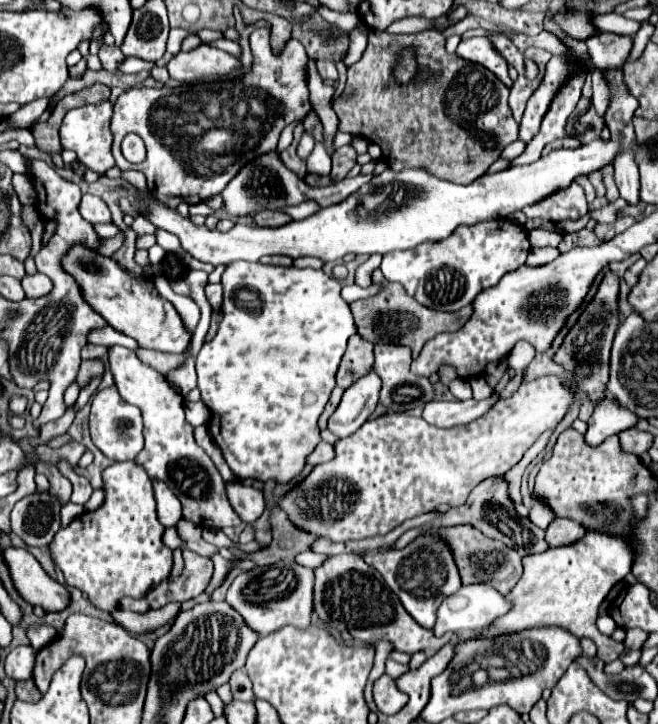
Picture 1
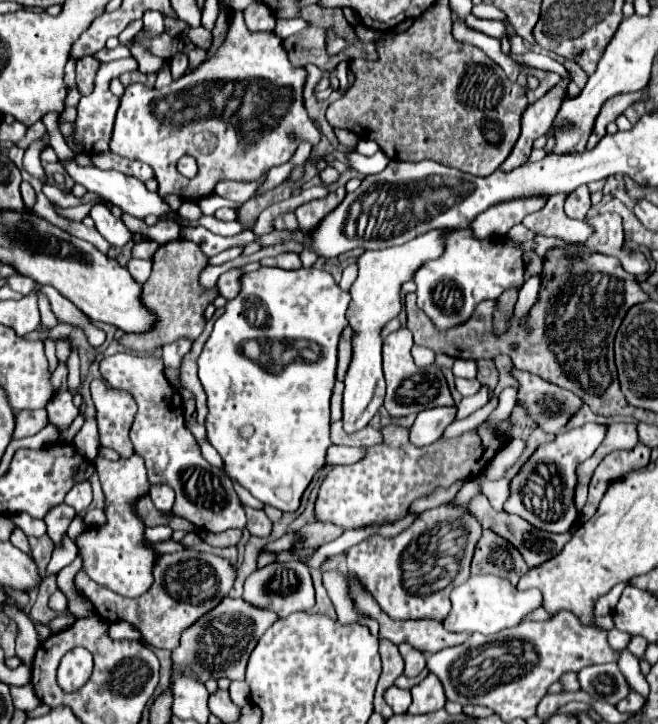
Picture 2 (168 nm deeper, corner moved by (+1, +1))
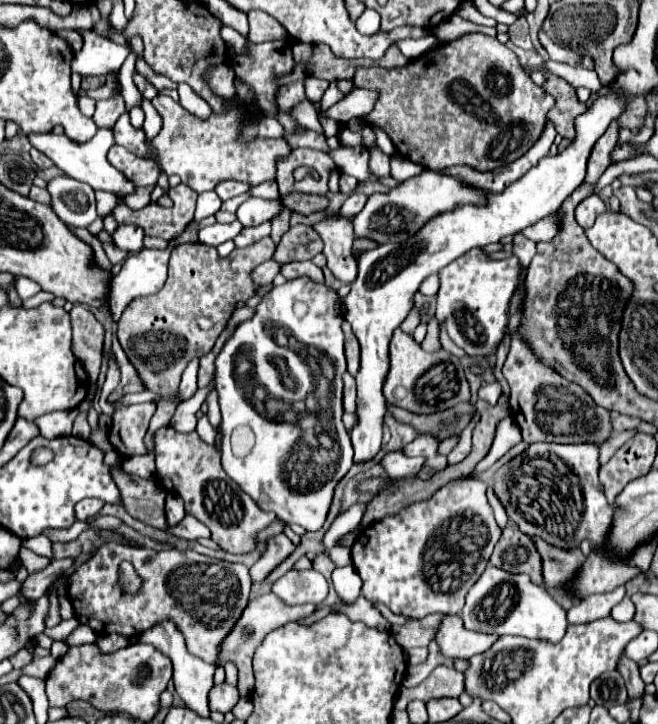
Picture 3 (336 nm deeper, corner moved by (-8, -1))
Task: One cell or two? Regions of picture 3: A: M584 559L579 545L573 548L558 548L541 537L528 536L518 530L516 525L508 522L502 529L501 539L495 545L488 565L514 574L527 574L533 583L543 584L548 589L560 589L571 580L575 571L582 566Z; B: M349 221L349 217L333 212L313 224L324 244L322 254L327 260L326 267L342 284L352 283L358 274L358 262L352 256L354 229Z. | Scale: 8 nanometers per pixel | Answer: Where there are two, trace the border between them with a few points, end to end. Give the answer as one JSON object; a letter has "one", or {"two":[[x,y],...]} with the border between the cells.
{"A":{"two":[[532,537],[531,540],[541,560],[543,583]]},"B":"one"}

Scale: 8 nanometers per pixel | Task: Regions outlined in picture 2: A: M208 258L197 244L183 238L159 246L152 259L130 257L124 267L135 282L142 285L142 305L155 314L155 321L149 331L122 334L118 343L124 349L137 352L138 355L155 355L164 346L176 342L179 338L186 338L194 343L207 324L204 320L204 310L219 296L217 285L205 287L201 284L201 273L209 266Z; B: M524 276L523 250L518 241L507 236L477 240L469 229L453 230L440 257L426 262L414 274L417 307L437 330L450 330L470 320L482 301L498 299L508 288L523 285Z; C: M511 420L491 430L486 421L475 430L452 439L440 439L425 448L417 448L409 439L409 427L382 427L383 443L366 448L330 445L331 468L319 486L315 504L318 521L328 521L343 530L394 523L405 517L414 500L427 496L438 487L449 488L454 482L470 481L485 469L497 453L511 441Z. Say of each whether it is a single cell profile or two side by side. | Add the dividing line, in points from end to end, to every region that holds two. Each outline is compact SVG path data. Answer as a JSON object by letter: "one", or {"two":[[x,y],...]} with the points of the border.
{"A":{"two":[[152,259],[151,271],[143,285]]},"B":"one","C":{"two":[[365,448],[366,451],[357,461],[349,464],[336,464],[334,466]]}}

